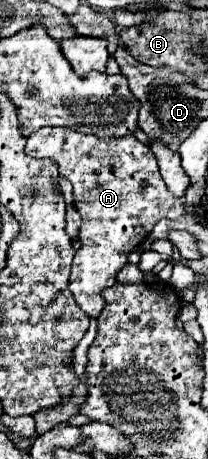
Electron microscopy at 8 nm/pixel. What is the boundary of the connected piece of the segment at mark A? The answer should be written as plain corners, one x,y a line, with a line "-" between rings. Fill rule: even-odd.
42,128
30,134
26,140
26,154
32,158
50,158
58,164
60,176
68,178
74,186
74,206
82,216
82,226
78,232
78,240
82,248
74,254
72,262
72,274
70,274
70,292
76,300
76,304
90,316
98,318
98,314
104,308
102,290
116,284
116,274
128,264
128,254
142,244
152,228
162,220
176,220
184,214
184,202
182,198
176,198
166,184
162,182
158,164
154,154
150,154
150,148
136,140
134,136
122,136
122,138
98,138
98,136
84,136
74,130
66,128

